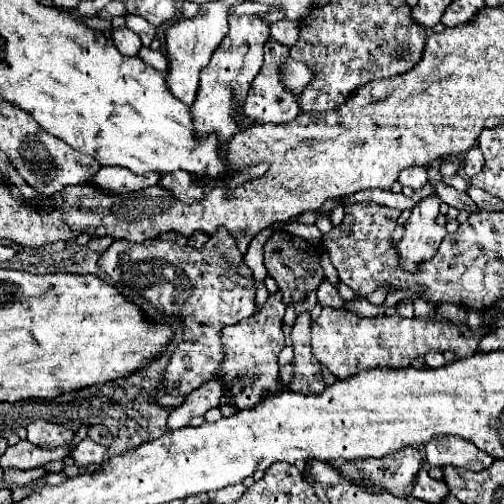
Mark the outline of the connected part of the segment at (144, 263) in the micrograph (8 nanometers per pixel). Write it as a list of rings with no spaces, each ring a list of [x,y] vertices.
[[[219,229],[215,235],[211,235],[209,241],[201,249],[193,249],[189,245],[179,247],[177,243],[165,241],[165,239],[153,239],[153,241],[143,241],[143,243],[117,239],[99,257],[97,265],[105,273],[105,277],[123,293],[139,293],[157,311],[179,317],[183,325],[183,341],[177,345],[177,351],[173,351],[167,371],[163,373],[163,379],[161,379],[161,389],[167,395],[187,397],[193,389],[213,379],[213,375],[219,371],[219,365],[223,361],[223,347],[219,339],[221,329],[225,325],[239,323],[241,319],[251,317],[255,311],[255,303],[253,303],[255,285],[253,285],[251,269],[243,263],[243,255],[237,251],[237,245],[227,233],[227,229]]]

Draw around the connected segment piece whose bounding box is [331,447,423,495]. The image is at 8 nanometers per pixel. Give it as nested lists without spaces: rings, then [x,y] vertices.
[[[405,447],[395,455],[387,455],[383,459],[359,459],[353,463],[333,463],[341,467],[347,479],[365,479],[375,487],[391,491],[393,495],[409,495],[413,491],[413,481],[419,469],[423,467],[423,459],[415,447]]]

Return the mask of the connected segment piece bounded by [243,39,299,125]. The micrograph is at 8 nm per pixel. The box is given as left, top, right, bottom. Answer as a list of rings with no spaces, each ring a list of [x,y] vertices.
[[[269,39],[265,43],[265,63],[259,71],[259,75],[255,77],[255,81],[251,83],[251,91],[247,97],[247,103],[243,107],[243,115],[247,119],[251,119],[253,123],[271,123],[271,125],[285,125],[291,123],[297,115],[299,115],[299,103],[297,103],[297,95],[293,95],[293,91],[289,91],[283,85],[283,73],[281,67],[285,63],[285,59],[289,57],[289,49],[273,39]]]

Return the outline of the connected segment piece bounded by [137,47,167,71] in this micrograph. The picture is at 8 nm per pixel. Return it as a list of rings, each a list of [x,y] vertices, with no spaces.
[[[141,47],[137,55],[139,55],[147,65],[155,67],[157,71],[163,71],[163,67],[167,67],[167,59],[165,59],[165,55],[163,55],[161,51],[151,51],[149,47]]]

